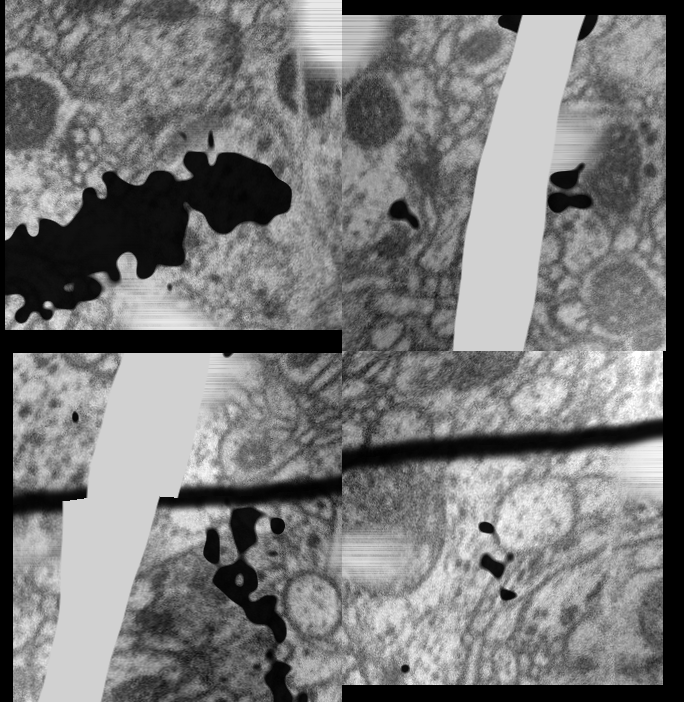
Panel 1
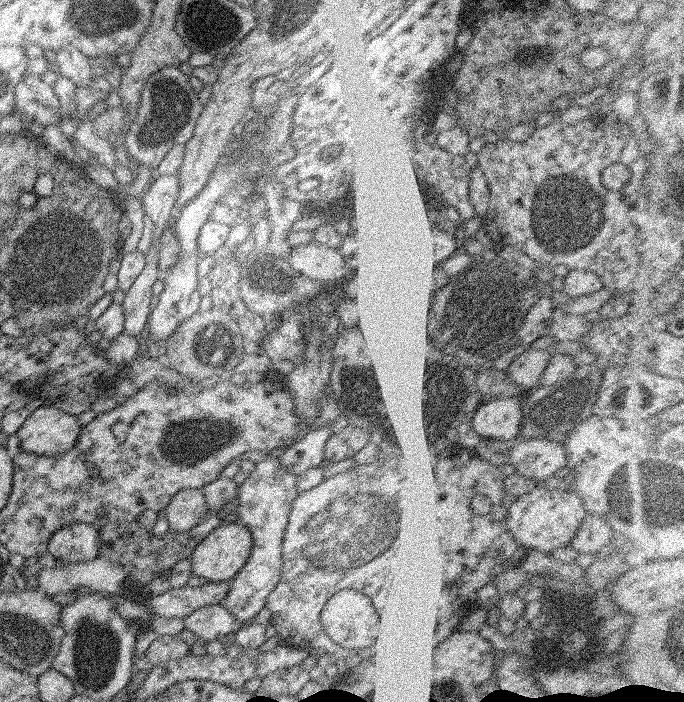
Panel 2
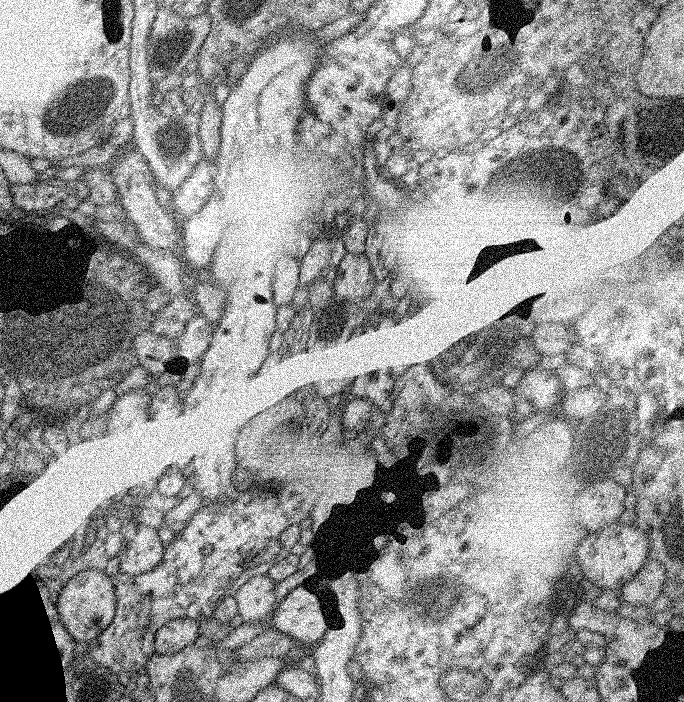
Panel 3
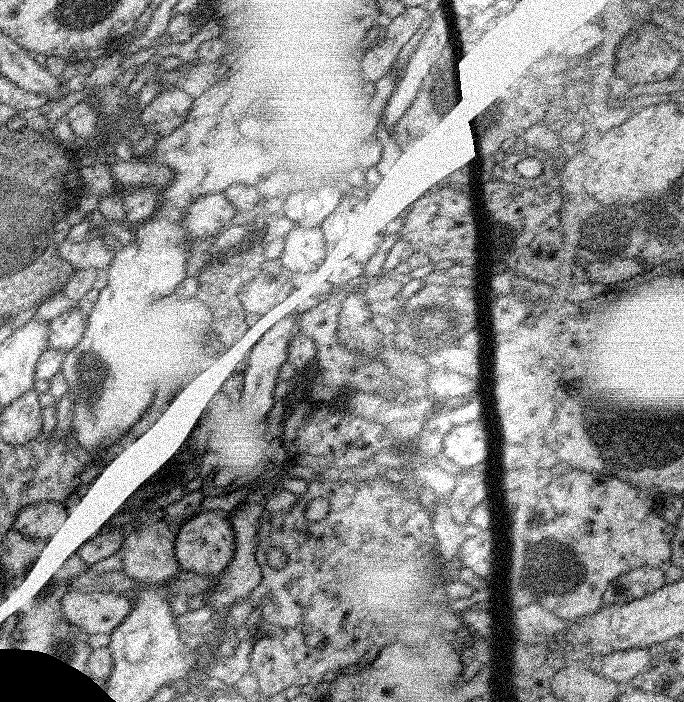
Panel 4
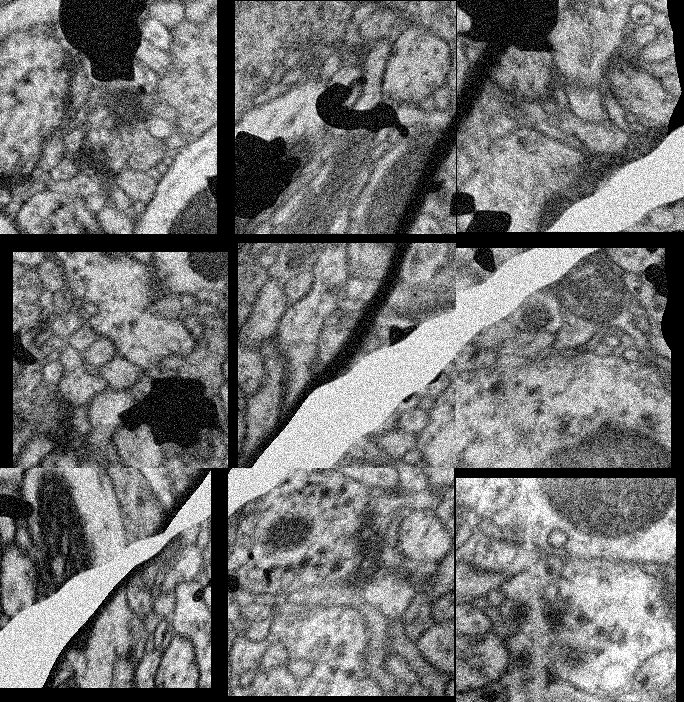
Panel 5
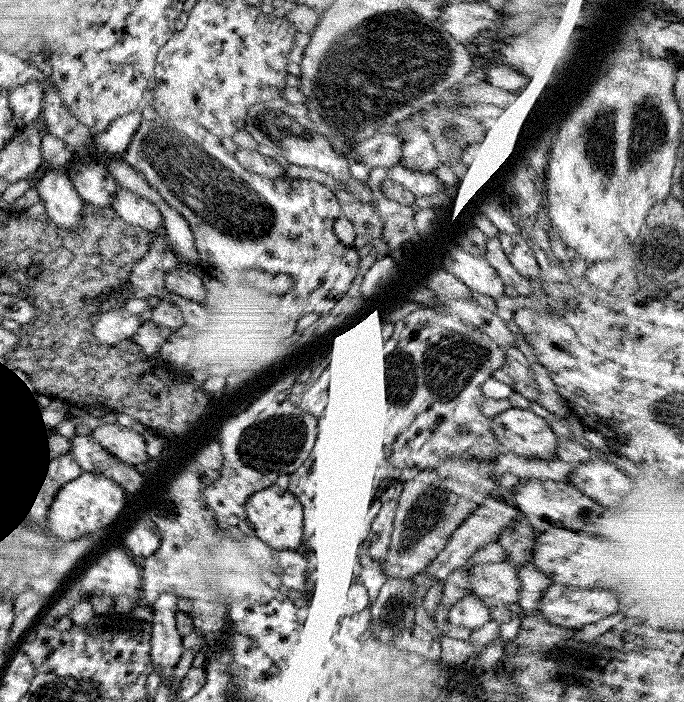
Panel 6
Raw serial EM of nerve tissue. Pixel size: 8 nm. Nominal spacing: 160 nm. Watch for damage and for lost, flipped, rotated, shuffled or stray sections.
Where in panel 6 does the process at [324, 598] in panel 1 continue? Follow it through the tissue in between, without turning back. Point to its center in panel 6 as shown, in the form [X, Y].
[275, 518]

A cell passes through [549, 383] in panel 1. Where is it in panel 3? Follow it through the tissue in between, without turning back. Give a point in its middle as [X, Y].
[541, 387]

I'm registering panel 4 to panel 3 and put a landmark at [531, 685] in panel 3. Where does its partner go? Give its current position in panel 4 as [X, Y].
[394, 659]

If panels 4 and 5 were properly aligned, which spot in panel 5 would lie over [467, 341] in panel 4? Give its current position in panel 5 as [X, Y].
[407, 448]

